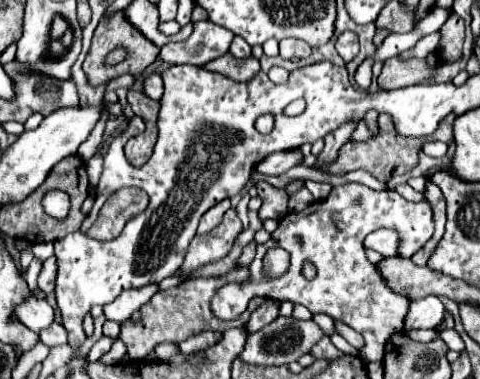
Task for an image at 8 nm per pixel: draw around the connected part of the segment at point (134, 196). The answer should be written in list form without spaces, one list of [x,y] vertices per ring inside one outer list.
[[[129,187],[129,189],[115,191],[107,199],[105,207],[101,209],[101,213],[97,217],[97,223],[91,227],[91,237],[101,239],[101,241],[119,237],[125,223],[131,217],[143,213],[147,209],[147,203],[149,203],[149,197],[141,189]]]

